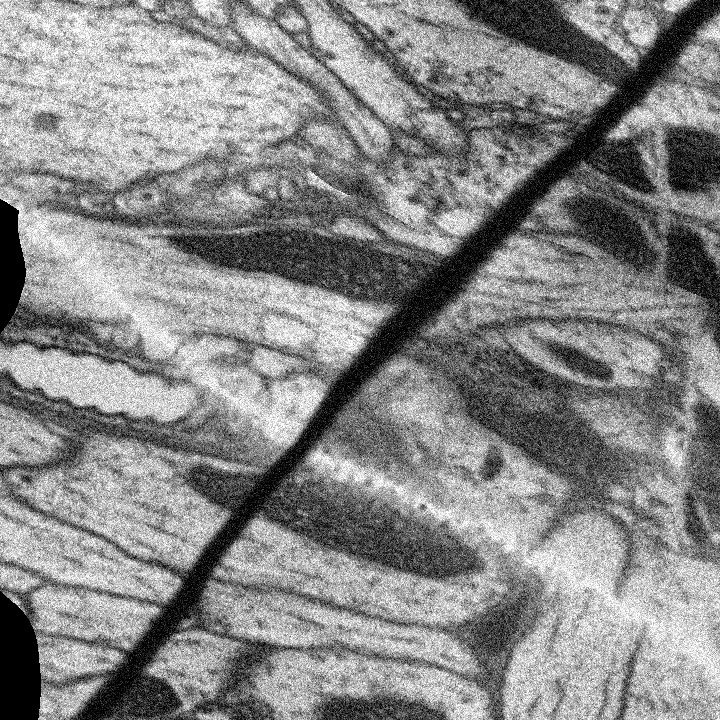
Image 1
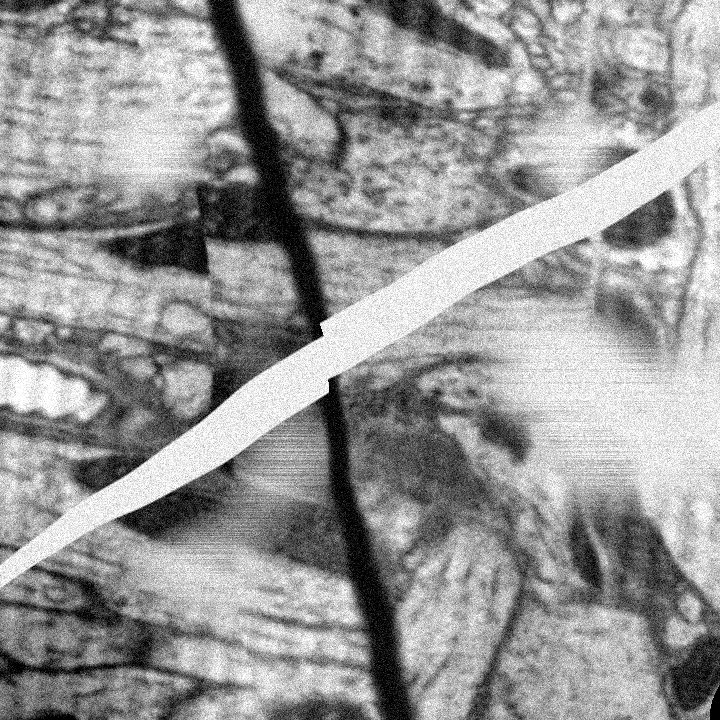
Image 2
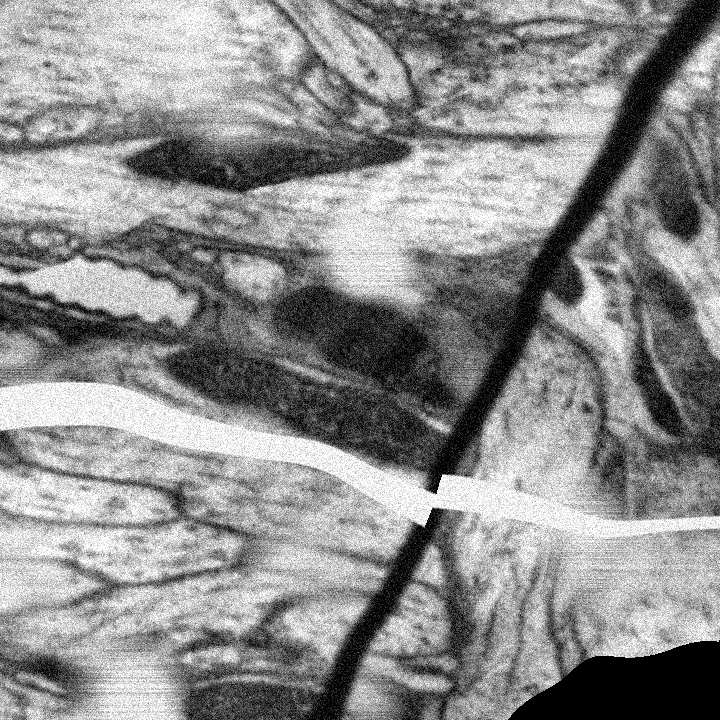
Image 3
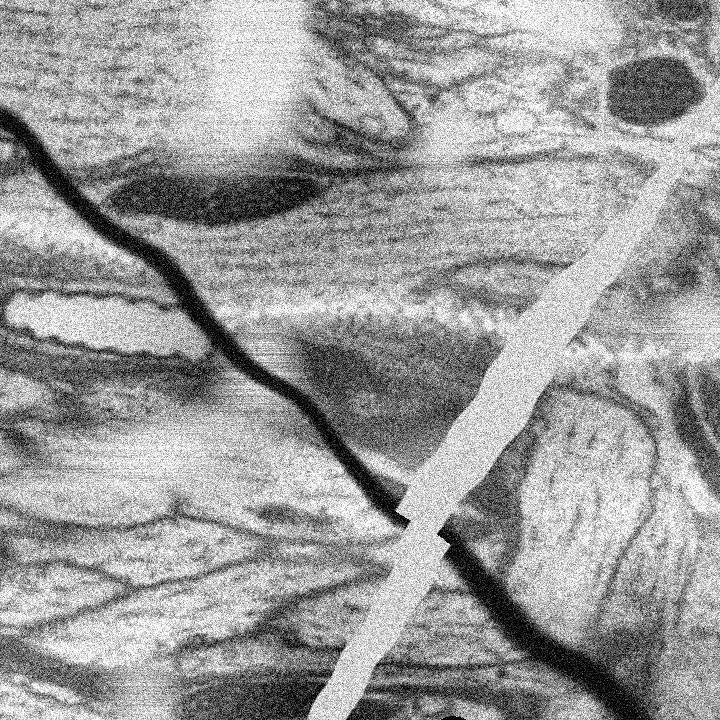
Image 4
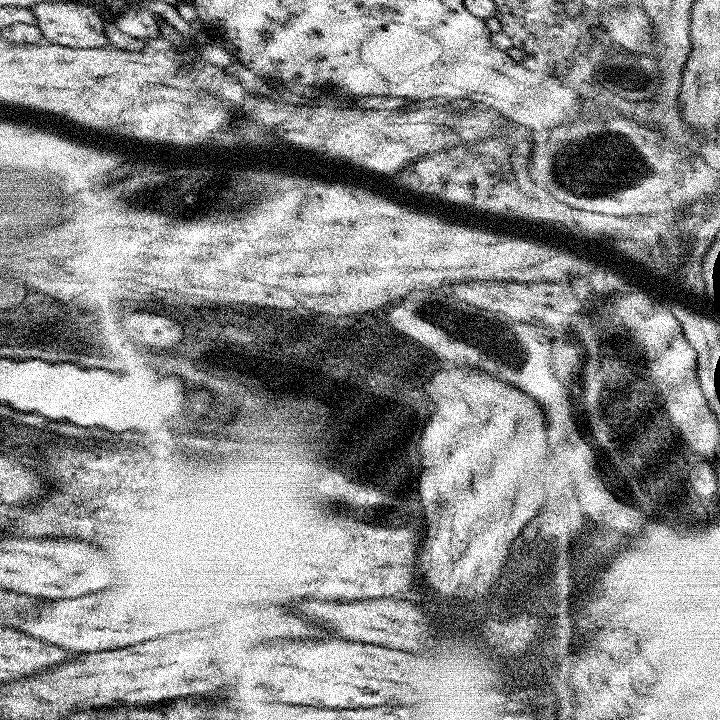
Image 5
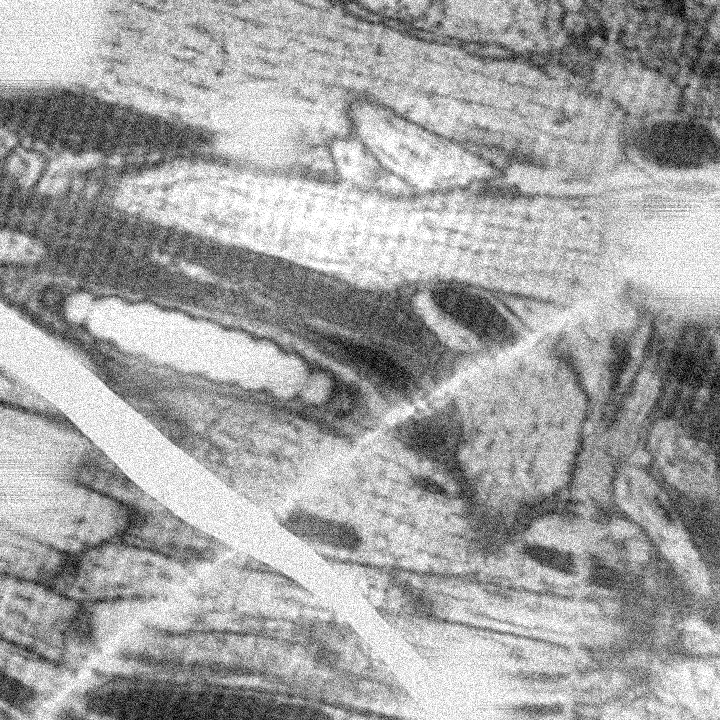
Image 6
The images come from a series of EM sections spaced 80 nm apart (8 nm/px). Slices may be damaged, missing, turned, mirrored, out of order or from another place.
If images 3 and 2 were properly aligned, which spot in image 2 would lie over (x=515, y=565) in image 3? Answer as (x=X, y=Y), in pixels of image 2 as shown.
(x=421, y=698)

